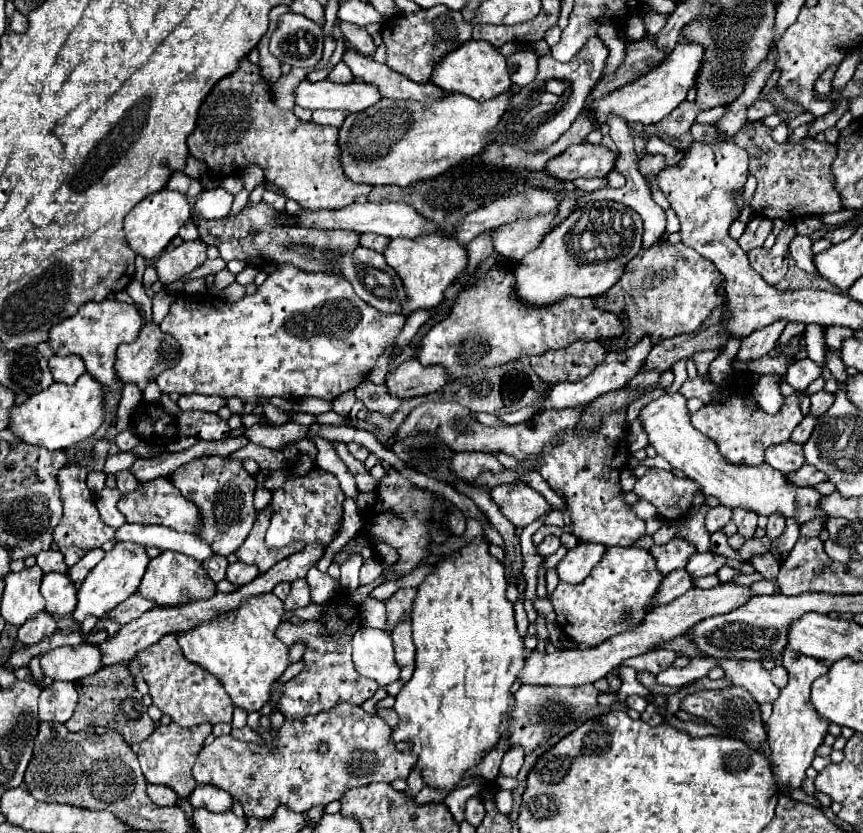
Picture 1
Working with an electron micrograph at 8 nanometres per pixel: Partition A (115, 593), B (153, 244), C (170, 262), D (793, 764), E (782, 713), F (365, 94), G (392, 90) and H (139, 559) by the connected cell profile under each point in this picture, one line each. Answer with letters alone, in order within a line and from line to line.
A H
B
C
D E
F
G

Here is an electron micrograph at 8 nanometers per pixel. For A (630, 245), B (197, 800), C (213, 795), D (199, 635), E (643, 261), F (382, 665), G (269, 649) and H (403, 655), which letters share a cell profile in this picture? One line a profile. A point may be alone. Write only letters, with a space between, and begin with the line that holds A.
A
B C
D G
E
F
H

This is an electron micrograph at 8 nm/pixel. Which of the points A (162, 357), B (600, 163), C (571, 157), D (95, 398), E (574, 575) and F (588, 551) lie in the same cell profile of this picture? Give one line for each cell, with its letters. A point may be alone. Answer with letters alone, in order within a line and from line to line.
A
B C
D
E F

